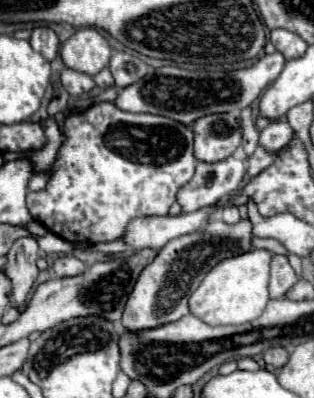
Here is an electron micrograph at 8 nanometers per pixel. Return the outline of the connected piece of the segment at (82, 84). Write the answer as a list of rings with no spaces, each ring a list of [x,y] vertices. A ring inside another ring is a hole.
[[[66,68],[60,76],[62,80],[62,86],[68,90],[68,94],[72,96],[80,96],[84,92],[90,92],[94,88],[94,80],[86,74],[80,74],[80,72],[74,72],[70,68]]]

